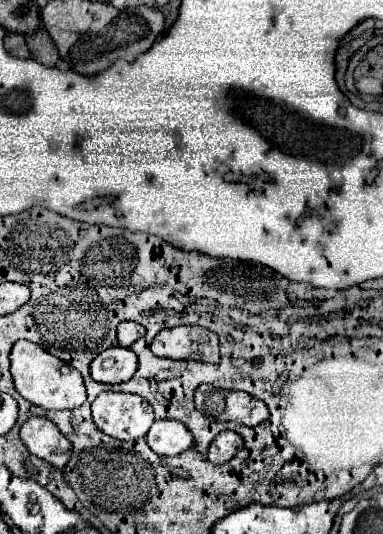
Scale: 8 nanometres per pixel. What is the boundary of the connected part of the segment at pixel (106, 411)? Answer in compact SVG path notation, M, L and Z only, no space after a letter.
M101 392L91 410L97 428L117 440L143 438L155 420L149 402L137 394Z

